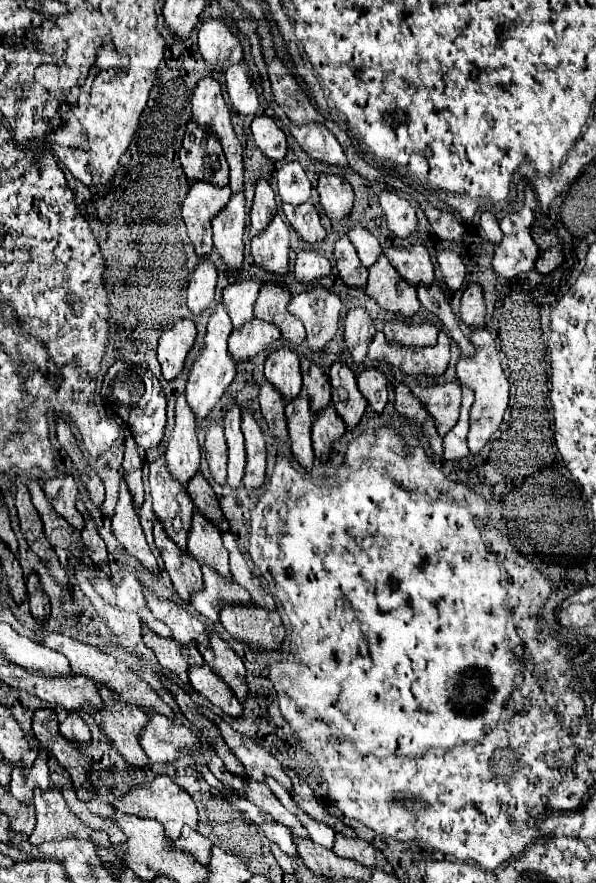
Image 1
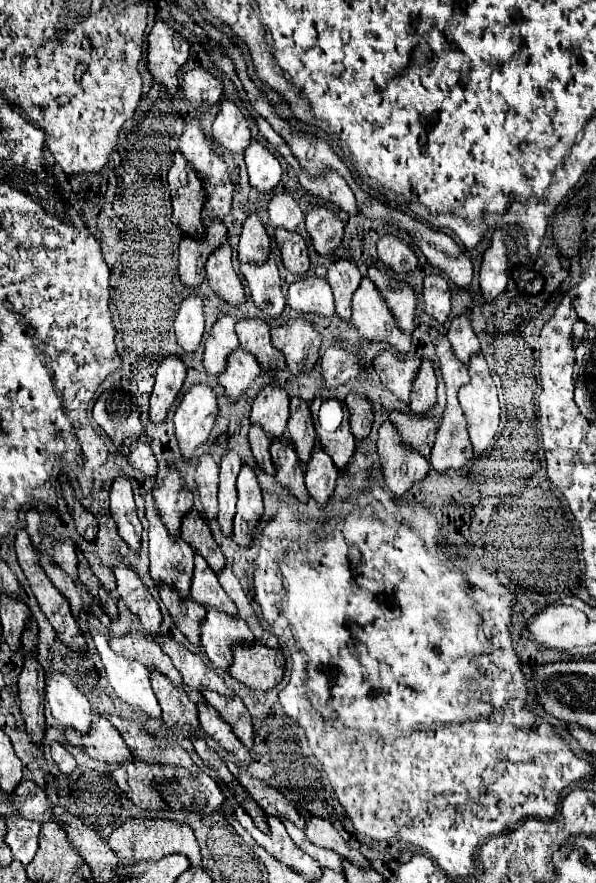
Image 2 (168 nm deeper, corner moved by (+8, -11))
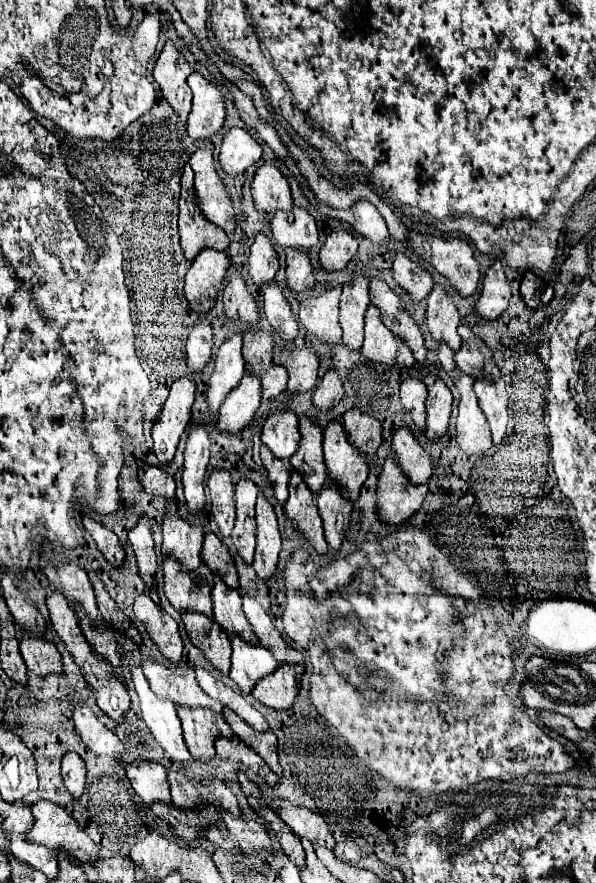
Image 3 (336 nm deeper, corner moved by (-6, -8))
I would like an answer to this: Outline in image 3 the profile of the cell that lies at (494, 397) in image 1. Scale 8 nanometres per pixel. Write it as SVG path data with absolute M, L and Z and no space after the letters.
M477 379L475 393L479 399L481 411L485 413L487 421L489 421L489 427L493 433L493 445L501 443L501 439L505 437L505 431L507 431L507 423L509 423L509 413L507 413L509 397L507 397L503 379L499 379L495 383L487 383L485 379Z

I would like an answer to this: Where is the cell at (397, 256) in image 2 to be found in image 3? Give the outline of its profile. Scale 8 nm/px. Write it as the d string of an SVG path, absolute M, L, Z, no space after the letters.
M403 251L395 255L393 263L393 279L399 287L403 287L411 299L411 303L423 301L431 289L433 289L433 279L431 275L415 261L411 261Z

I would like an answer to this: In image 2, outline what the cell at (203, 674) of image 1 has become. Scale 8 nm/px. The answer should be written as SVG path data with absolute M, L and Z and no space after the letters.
M201 704L197 708L199 708L199 724L201 724L203 732L213 736L225 750L233 752L243 766L247 766L251 762L249 750L245 750L245 746L241 746L241 742L237 742L233 730L229 730L229 726L225 726L225 722L221 722L217 710L213 710L213 706L209 706L209 704Z

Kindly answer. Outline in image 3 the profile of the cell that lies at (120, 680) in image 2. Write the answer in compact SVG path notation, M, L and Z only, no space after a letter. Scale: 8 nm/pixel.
M129 665L127 669L131 671L131 679L141 699L143 719L153 739L163 747L165 757L169 757L171 761L179 761L183 765L191 763L191 755L183 741L183 731L181 731L181 721L177 717L177 709L171 705L171 701L157 699L157 695L149 689L149 683L139 665Z

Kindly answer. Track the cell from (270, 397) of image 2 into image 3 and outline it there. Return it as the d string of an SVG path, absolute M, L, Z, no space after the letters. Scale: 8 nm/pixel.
M291 411L269 415L263 425L261 441L279 459L289 459L299 447L299 421Z

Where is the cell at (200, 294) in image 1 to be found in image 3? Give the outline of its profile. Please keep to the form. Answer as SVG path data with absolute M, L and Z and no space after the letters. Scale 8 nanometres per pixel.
M201 319L191 329L187 339L187 367L193 373L201 371L209 363L211 347L213 347L213 329L205 319Z

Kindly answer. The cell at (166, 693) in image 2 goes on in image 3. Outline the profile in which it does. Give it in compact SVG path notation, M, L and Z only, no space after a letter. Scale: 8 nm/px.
M177 707L177 713L183 723L187 749L195 761L211 761L215 757L215 739L233 737L233 731L225 719L209 709Z

